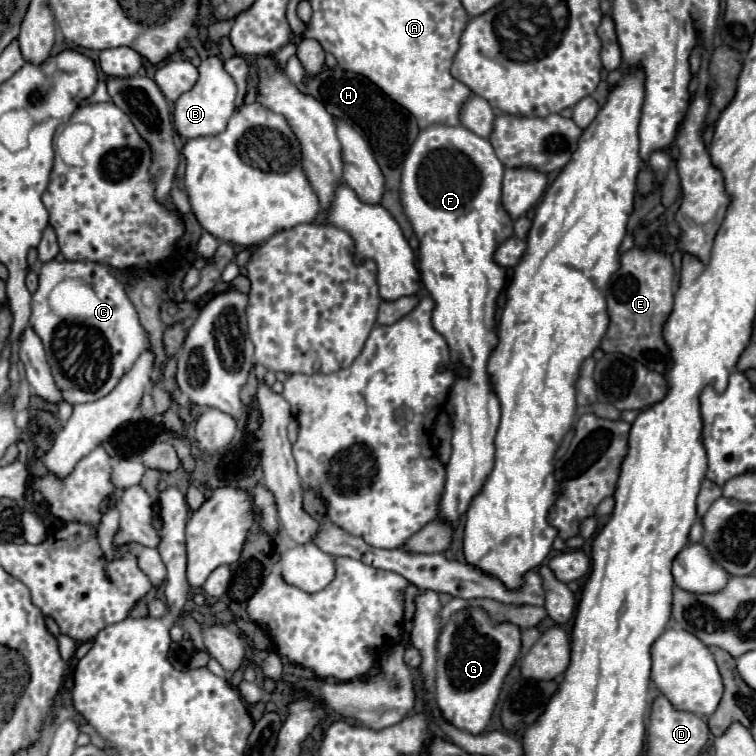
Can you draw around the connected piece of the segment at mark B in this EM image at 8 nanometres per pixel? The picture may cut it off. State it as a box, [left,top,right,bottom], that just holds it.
[173,56,237,140]

